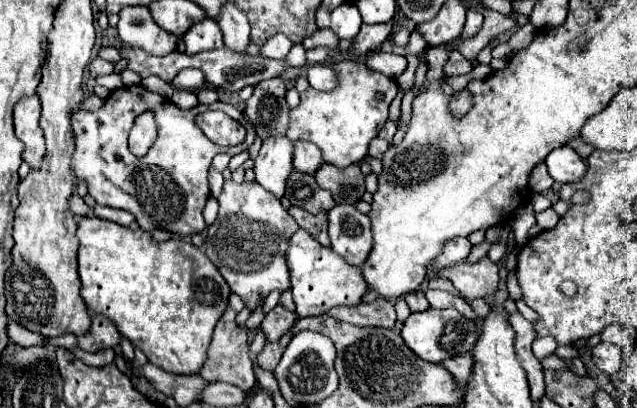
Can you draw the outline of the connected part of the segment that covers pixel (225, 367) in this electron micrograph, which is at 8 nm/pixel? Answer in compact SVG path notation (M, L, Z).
M226 323L216 325L218 351L214 351L216 339L208 347L208 357L200 369L208 381L226 381L242 391L252 391L256 377L252 381L252 361L248 357L248 335L244 327L232 327L226 331Z

